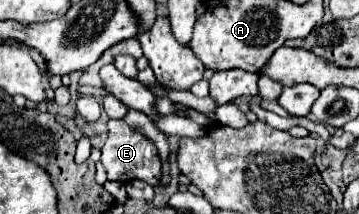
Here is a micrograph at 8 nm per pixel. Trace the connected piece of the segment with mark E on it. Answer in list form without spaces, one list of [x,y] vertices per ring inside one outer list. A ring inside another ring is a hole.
[[[110,120],[108,122],[108,140],[102,146],[102,166],[108,172],[108,180],[146,180],[152,186],[158,186],[162,178],[162,160],[156,152],[156,146],[142,134],[134,132],[130,126],[126,126],[122,120]]]

